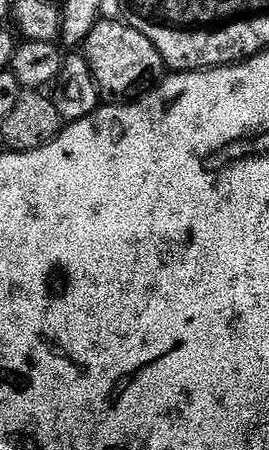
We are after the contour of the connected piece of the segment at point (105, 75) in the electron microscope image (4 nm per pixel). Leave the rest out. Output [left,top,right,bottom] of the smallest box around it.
[85,19,166,97]

